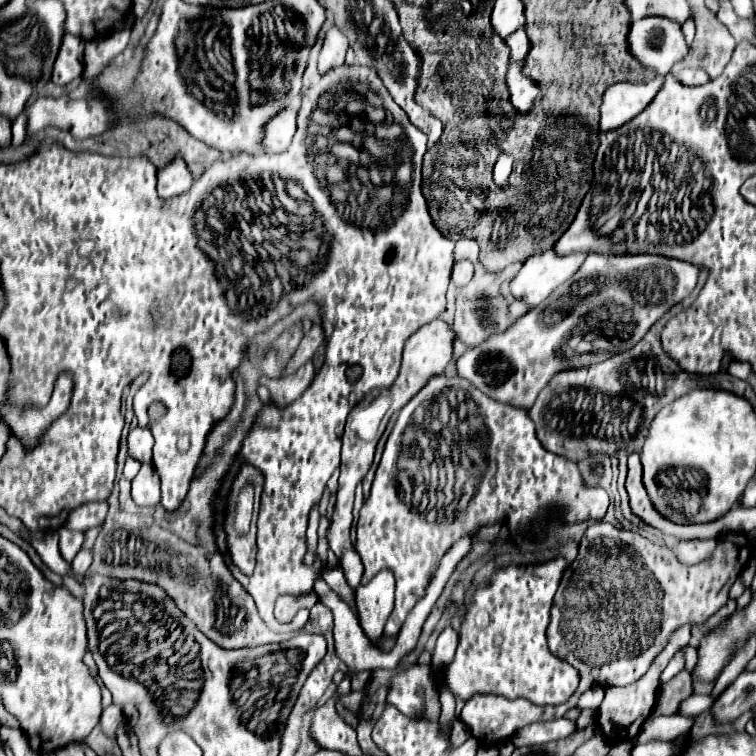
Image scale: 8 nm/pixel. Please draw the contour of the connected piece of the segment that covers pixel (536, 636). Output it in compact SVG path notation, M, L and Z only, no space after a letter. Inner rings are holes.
M556 557L540 565L524 565L524 567L508 565L504 569L494 571L484 585L476 587L462 615L460 643L456 649L456 657L450 665L444 667L440 675L440 683L443 683L454 697L462 697L462 701L468 701L470 697L478 693L488 693L488 695L504 695L508 699L524 697L536 705L560 705L568 701L568 697L578 687L580 675L572 665L556 659L546 645L546 628L550 623L550 608L566 567L568 563L564 557Z

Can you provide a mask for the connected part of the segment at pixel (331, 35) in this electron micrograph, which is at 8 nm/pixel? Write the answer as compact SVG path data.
M332 27L326 33L324 43L322 43L322 51L320 51L320 57L318 57L318 71L324 73L324 71L328 71L328 67L342 65L346 49L348 49L346 35L338 27Z

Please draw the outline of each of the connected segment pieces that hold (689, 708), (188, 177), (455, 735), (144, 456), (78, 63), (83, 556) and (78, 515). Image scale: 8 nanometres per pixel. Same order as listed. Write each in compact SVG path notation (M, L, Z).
M692 695L690 699L686 699L680 707L680 713L682 715L688 715L688 717L696 717L704 711L710 711L712 705L716 703L716 699L712 699L712 695Z
M176 159L168 167L158 171L158 195L162 199L172 199L186 193L192 187L192 173L182 159Z
M456 719L454 721L454 727L452 727L452 747L458 747L462 745L466 739L470 739L470 729L468 725L462 721L462 719Z
M132 429L128 435L128 455L138 459L140 463L150 463L152 461L152 433L148 429Z
M66 35L60 47L60 55L54 63L52 81L56 85L68 85L82 75L82 53L84 53L84 41L74 35Z
M82 549L72 561L72 571L76 571L78 575L84 575L88 571L90 563L92 563L92 549Z
M106 501L80 505L80 507L76 507L76 509L72 509L68 513L68 519L66 519L66 525L64 527L70 529L70 531L84 533L84 531L88 531L88 529L104 523L106 509L108 509L108 503Z

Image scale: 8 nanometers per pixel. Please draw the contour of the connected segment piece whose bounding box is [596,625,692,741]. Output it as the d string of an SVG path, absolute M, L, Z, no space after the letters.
M684 625L680 629L676 629L668 641L668 645L664 647L664 651L654 659L654 663L650 665L648 673L644 677L640 677L638 681L626 685L626 687L604 687L604 701L602 705L598 707L598 713L596 713L596 723L600 727L600 731L604 733L604 737L608 741L632 741L642 723L646 721L646 717L650 715L652 707L654 707L654 699L656 699L656 691L660 687L660 673L666 669L666 665L670 663L670 659L674 657L674 653L678 649L682 649L684 645L688 645L690 641L690 633L692 633L692 625Z

